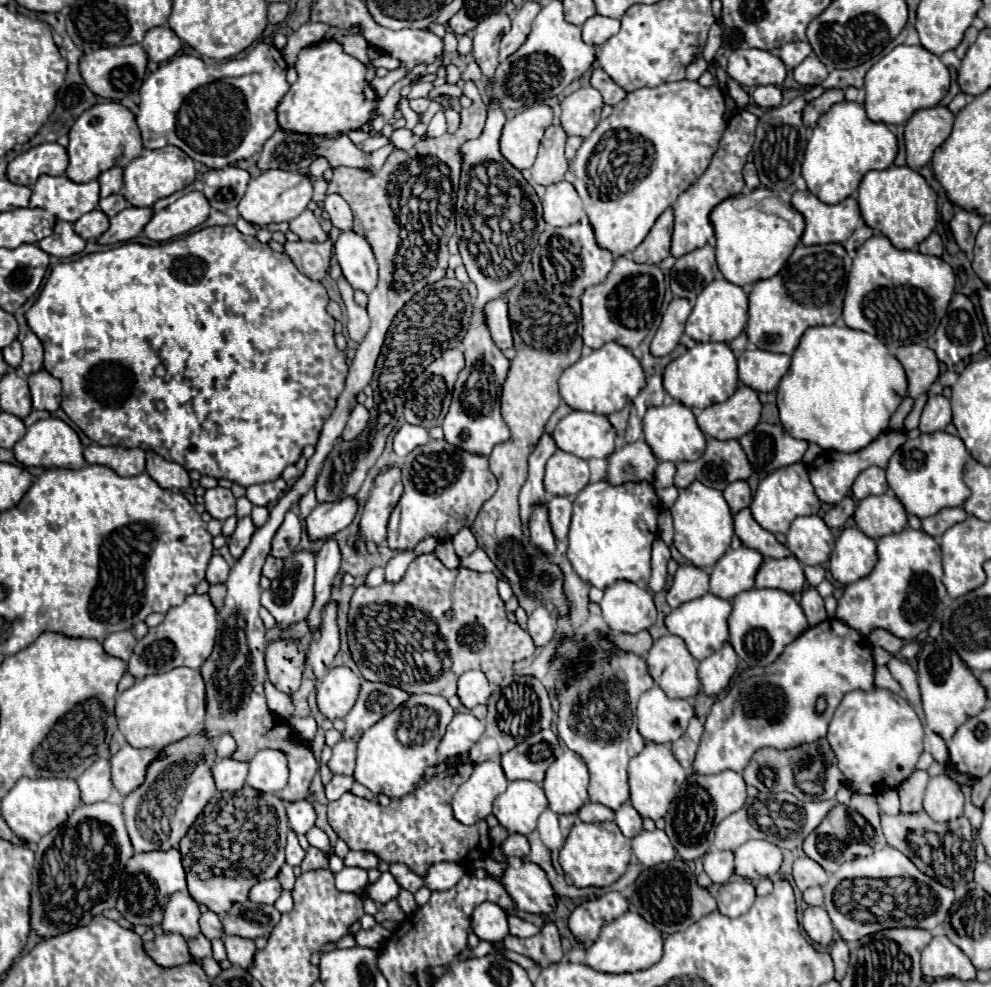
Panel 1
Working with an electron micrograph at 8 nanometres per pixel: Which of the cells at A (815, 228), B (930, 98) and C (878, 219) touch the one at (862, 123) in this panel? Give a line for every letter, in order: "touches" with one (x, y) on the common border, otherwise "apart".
A: touches (828, 203)
B: touches (872, 119)
C: touches (867, 172)

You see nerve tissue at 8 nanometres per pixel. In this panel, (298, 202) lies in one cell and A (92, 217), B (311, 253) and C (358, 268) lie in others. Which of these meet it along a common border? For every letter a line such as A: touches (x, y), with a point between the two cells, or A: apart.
A: apart
B: apart
C: apart

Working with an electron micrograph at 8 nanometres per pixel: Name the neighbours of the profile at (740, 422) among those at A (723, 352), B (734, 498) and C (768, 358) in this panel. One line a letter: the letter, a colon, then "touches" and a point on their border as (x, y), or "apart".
A: touches (720, 401)
B: apart
C: touches (749, 386)

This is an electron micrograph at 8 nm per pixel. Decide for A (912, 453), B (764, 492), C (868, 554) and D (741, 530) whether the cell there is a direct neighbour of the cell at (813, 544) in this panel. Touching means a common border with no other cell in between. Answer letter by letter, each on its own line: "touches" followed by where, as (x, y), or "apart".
A: apart
B: touches (796, 517)
C: touches (831, 552)
D: touches (788, 549)

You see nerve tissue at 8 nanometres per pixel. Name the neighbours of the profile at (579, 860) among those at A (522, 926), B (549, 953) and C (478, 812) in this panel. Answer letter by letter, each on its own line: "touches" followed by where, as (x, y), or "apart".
A: apart
B: apart
C: apart

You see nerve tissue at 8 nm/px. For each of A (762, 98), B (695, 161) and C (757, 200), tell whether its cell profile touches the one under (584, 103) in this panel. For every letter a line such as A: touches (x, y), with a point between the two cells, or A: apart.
A: apart
B: touches (593, 128)
C: apart

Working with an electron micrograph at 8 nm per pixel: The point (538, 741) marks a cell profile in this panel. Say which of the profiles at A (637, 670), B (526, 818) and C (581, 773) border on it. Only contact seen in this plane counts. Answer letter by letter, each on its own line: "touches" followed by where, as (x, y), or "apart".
A: touches (558, 736)
B: touches (525, 779)
C: touches (548, 767)

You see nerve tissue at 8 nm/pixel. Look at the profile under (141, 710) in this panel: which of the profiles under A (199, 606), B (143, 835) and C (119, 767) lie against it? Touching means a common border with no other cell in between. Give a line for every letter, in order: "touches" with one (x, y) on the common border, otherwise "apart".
A: touches (168, 671)
B: touches (179, 739)
C: touches (142, 747)

